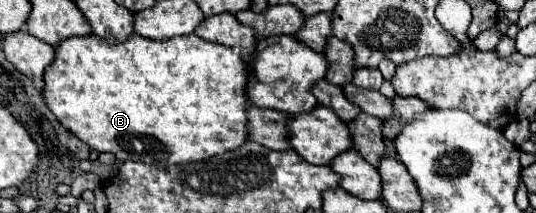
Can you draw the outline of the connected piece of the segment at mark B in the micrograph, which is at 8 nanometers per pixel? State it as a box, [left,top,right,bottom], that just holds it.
[44,35,250,167]

